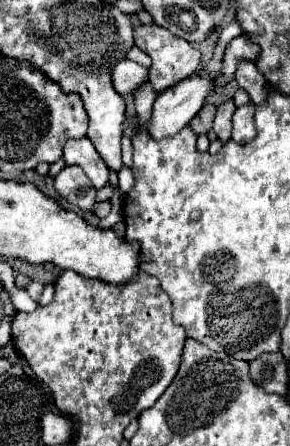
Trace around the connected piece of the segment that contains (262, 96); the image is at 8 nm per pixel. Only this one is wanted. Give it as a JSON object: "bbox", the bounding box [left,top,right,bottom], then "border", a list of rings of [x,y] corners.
{"bbox":[236,62,268,106],"border":[[[244,62],[242,66],[238,66],[236,72],[236,82],[240,88],[244,88],[250,94],[250,100],[256,106],[262,106],[266,102],[266,92],[268,92],[268,82],[264,78],[264,74],[256,68],[254,62]]]}

